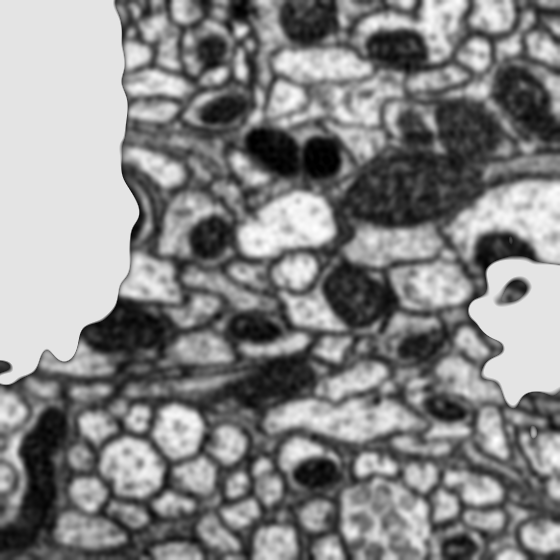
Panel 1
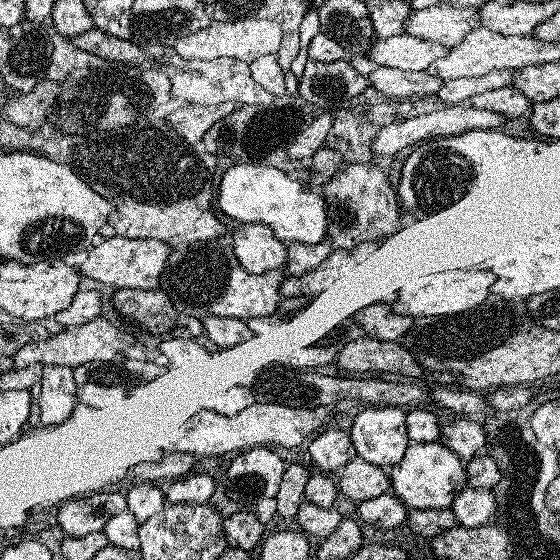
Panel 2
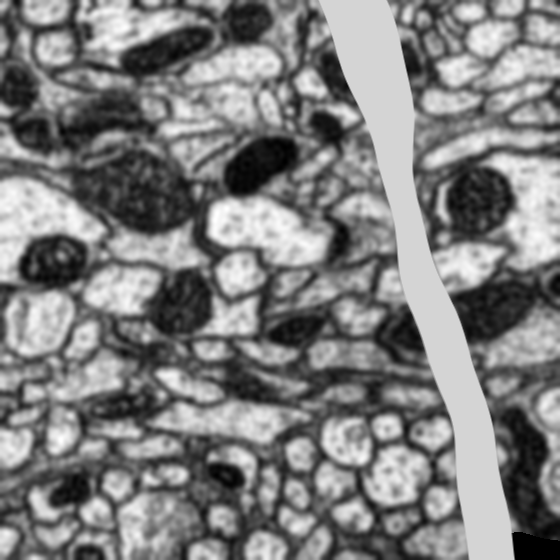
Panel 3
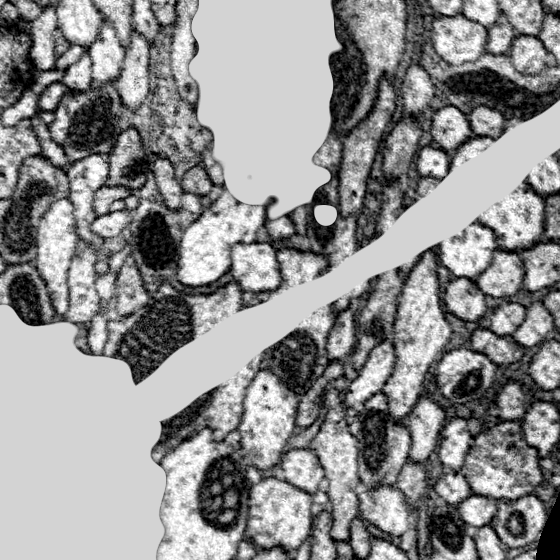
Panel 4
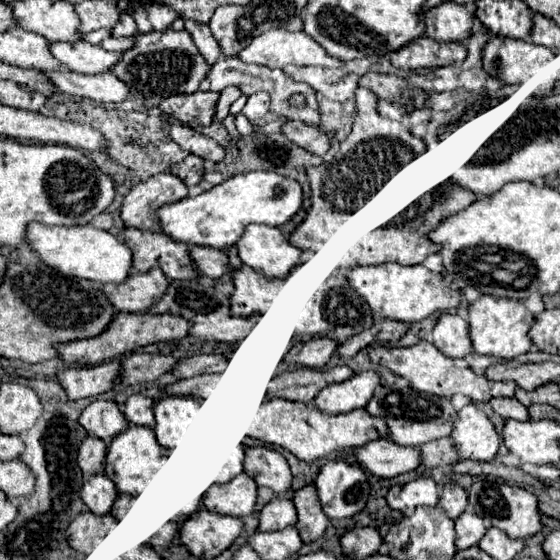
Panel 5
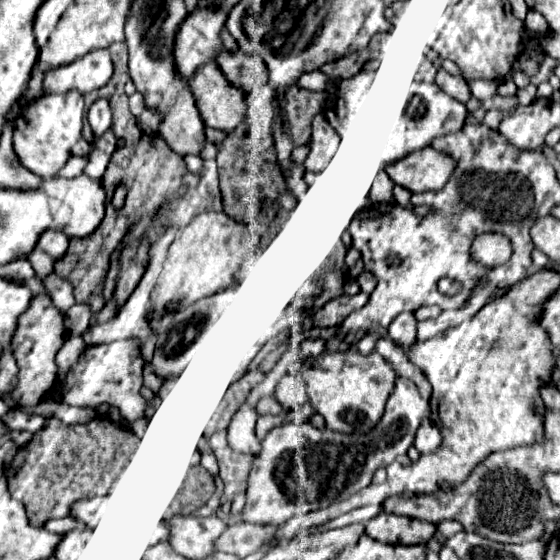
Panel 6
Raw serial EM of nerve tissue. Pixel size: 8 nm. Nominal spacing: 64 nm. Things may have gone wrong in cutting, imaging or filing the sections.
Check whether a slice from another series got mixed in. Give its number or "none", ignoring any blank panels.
6

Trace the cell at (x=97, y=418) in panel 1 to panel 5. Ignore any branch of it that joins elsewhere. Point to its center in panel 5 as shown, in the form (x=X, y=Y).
(x=102, y=419)

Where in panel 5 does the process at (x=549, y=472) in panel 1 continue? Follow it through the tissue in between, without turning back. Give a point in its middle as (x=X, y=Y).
(x=535, y=443)

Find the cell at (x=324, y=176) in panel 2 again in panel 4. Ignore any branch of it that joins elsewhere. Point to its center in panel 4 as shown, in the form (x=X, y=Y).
(x=196, y=180)

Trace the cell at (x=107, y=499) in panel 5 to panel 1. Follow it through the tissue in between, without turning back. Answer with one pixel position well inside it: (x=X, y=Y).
(x=87, y=492)

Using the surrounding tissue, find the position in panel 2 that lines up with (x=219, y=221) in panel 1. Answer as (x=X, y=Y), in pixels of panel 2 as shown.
(x=329, y=199)

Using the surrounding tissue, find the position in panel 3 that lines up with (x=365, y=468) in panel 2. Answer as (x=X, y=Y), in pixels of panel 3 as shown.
(x=338, y=470)

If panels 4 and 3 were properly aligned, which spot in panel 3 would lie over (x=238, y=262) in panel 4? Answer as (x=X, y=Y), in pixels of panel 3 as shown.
(x=244, y=255)

